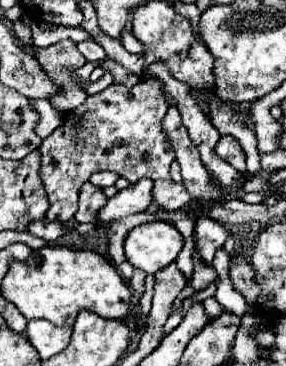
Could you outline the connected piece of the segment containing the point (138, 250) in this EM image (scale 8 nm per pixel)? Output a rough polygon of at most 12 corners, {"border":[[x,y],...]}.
{"border":[[170,222],[132,228],[124,252],[156,274],[176,260],[182,234]]}

